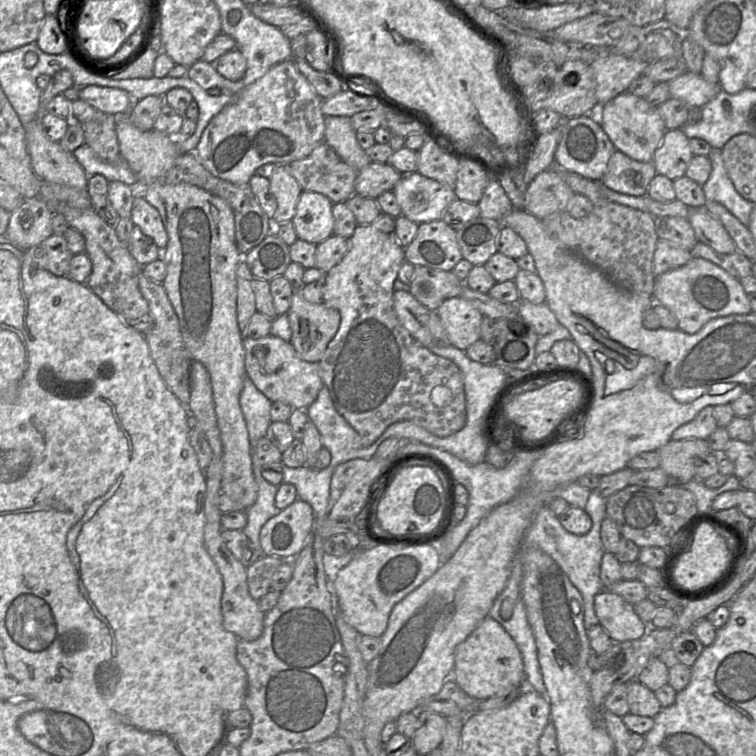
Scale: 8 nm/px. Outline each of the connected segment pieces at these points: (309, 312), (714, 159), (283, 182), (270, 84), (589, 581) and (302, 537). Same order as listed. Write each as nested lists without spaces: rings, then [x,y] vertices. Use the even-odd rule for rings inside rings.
[[[295,290],[287,314],[292,331],[290,343],[298,356],[318,362],[339,328],[340,312],[323,302],[311,303]]]
[[[711,147],[708,158],[712,171],[707,182],[701,186],[706,201],[715,201],[723,205],[739,221],[748,227],[750,214],[755,207],[751,201],[744,199],[735,189],[722,159],[721,149]]]
[[[284,165],[277,166],[271,177],[270,189],[277,201],[277,209],[272,218],[273,225],[291,221],[303,189],[298,181],[286,170]]]
[[[285,60],[234,95],[233,100],[209,121],[194,153],[213,175],[237,185],[247,184],[261,165],[289,164],[303,159],[324,142],[325,115],[321,110],[322,102],[323,98],[299,71],[294,60]]]
[[[591,491],[584,511],[590,516],[592,527],[587,534],[580,536],[566,531],[549,507],[542,506],[536,511],[523,539],[525,547],[538,547],[553,558],[578,589],[584,602],[584,626],[586,629],[599,624],[594,609],[594,599],[603,590],[600,567],[605,551],[601,542],[600,529],[602,521],[606,517],[605,503],[606,500],[597,491]]]
[[[297,499],[270,518],[261,528],[263,555],[293,561],[312,537],[315,516],[311,506]]]

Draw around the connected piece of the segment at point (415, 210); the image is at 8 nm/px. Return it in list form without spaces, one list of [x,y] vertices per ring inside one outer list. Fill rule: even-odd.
[[[418,171],[403,174],[392,192],[401,208],[402,215],[417,224],[442,219],[446,208],[457,198],[453,186],[428,178]]]

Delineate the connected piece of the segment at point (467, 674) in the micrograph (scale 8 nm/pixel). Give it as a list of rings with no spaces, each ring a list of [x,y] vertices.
[[[489,616],[456,647],[451,677],[467,695],[476,700],[503,696],[525,686],[523,660],[517,644],[506,630]]]

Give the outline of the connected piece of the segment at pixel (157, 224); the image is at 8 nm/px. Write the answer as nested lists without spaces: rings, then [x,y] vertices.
[[[141,192],[135,193],[131,219],[146,236],[150,236],[157,246],[164,250],[168,244],[168,234],[159,211],[151,205]]]

